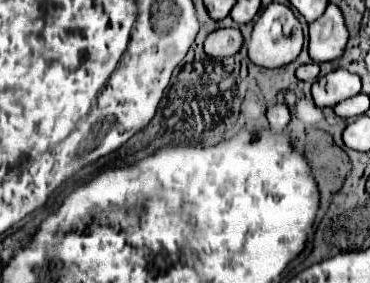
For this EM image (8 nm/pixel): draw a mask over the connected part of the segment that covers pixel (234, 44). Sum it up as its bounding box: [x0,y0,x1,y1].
[204,29,242,59]

